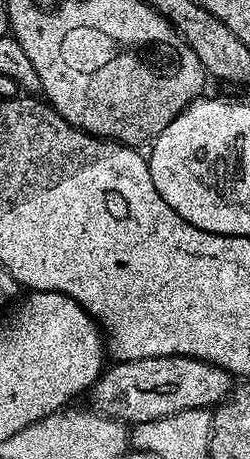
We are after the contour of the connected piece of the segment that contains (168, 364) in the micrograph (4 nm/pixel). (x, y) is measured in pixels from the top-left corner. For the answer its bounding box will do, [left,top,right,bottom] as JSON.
[92,356,232,426]

